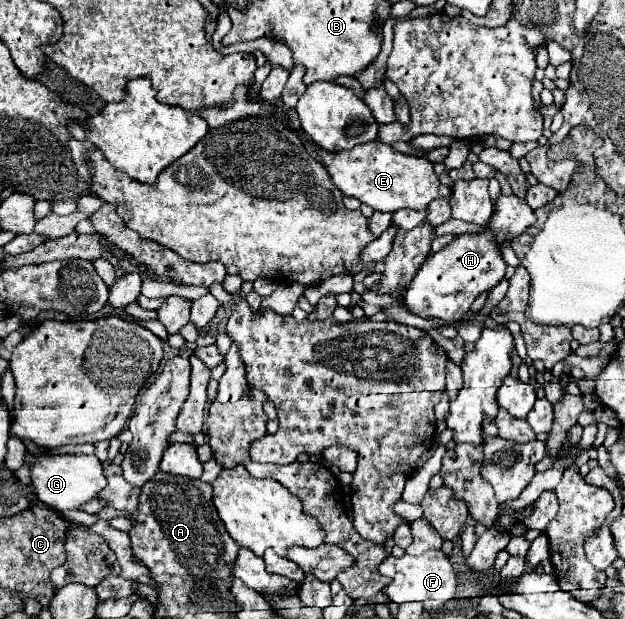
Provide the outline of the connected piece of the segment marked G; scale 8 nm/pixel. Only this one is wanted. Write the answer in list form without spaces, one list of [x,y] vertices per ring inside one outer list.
[[[57,453],[57,455],[37,455],[29,461],[31,485],[41,503],[51,507],[53,511],[79,509],[83,503],[97,497],[97,493],[105,487],[103,465],[95,455],[85,453]]]

